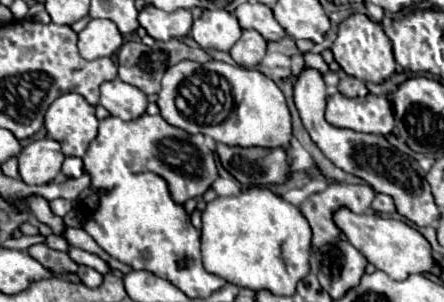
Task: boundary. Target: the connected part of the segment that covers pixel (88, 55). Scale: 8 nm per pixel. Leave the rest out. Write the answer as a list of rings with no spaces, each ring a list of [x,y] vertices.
[[[92,18],[78,34],[78,50],[86,60],[112,56],[122,46],[122,34],[112,20]]]

